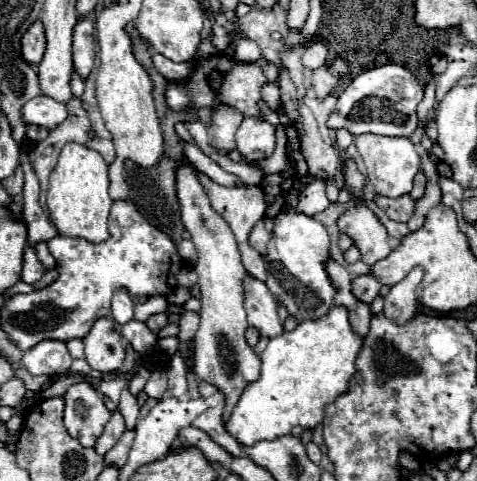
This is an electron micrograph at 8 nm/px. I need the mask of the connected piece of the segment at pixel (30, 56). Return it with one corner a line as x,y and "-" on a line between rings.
35,21
21,39
23,59
31,65
37,65
45,53
45,29
41,21

